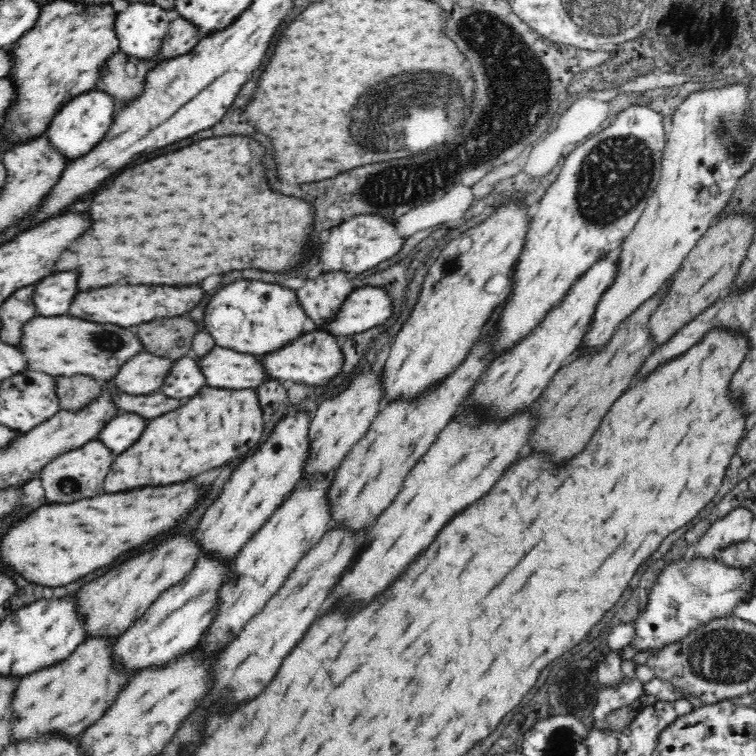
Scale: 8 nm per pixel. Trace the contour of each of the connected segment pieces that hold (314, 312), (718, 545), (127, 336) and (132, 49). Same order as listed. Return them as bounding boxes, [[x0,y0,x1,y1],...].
[[294,271,357,329],[690,507,754,559],[19,316,143,380],[115,3,178,59]]

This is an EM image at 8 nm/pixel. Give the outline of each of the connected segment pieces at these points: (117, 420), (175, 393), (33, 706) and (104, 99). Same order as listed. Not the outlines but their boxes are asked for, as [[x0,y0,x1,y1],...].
[[97,413,146,454],[162,358,206,398],[12,636,135,742],[47,88,119,160]]

